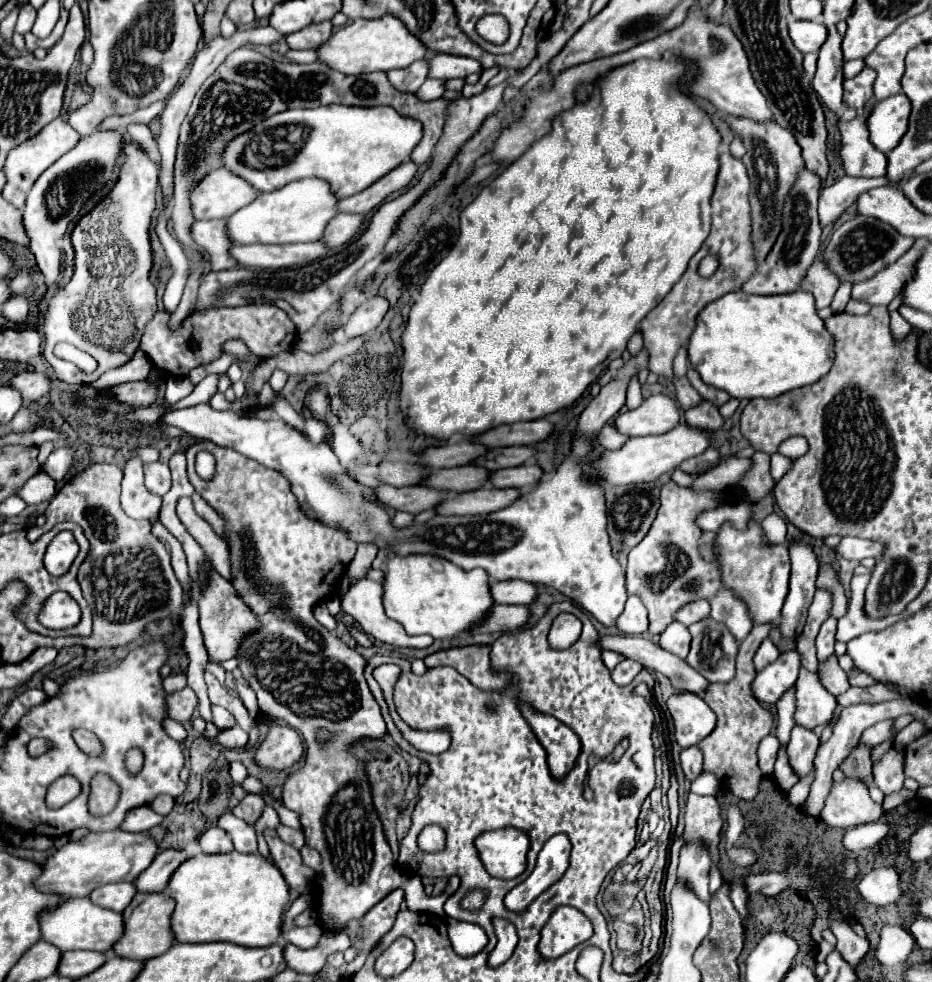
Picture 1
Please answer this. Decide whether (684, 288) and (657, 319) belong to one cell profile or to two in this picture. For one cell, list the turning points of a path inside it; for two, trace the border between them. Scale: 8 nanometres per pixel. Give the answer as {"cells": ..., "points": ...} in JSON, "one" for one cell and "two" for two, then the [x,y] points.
{"cells":"one","points":[[674,303]]}

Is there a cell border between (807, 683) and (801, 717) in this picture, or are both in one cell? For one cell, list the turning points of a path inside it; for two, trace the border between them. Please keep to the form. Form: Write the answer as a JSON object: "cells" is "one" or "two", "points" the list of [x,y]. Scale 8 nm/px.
{"cells":"one","points":[[806,713]]}

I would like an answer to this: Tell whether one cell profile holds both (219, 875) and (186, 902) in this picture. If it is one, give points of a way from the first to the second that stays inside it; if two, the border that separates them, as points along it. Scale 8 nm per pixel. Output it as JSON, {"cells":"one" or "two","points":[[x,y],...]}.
{"cells":"one","points":[[201,887]]}

